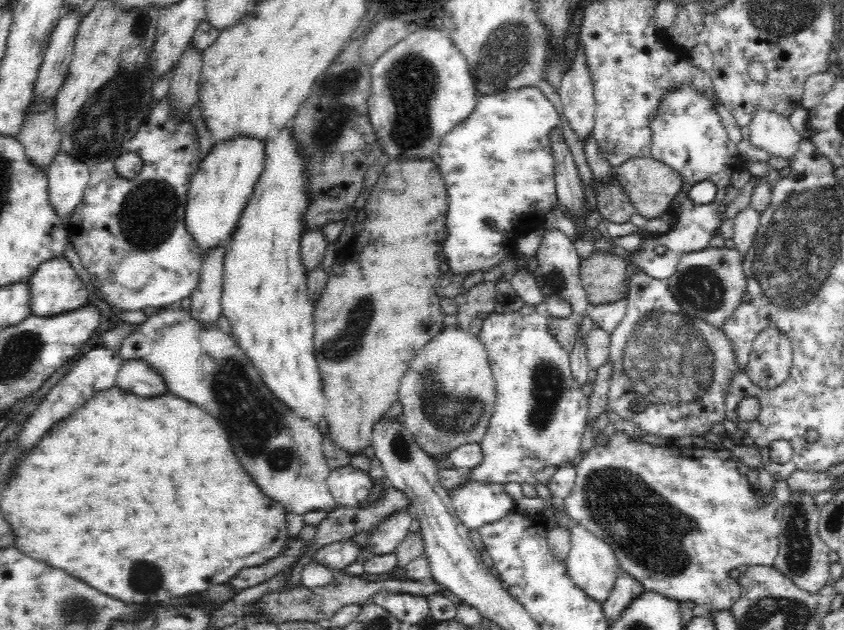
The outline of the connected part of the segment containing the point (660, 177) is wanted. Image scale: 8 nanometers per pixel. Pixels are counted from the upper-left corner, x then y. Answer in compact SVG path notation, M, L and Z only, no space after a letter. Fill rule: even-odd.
M630 158L618 167L618 183L628 195L636 212L648 220L670 213L670 204L679 196L684 177L672 167L654 158Z

